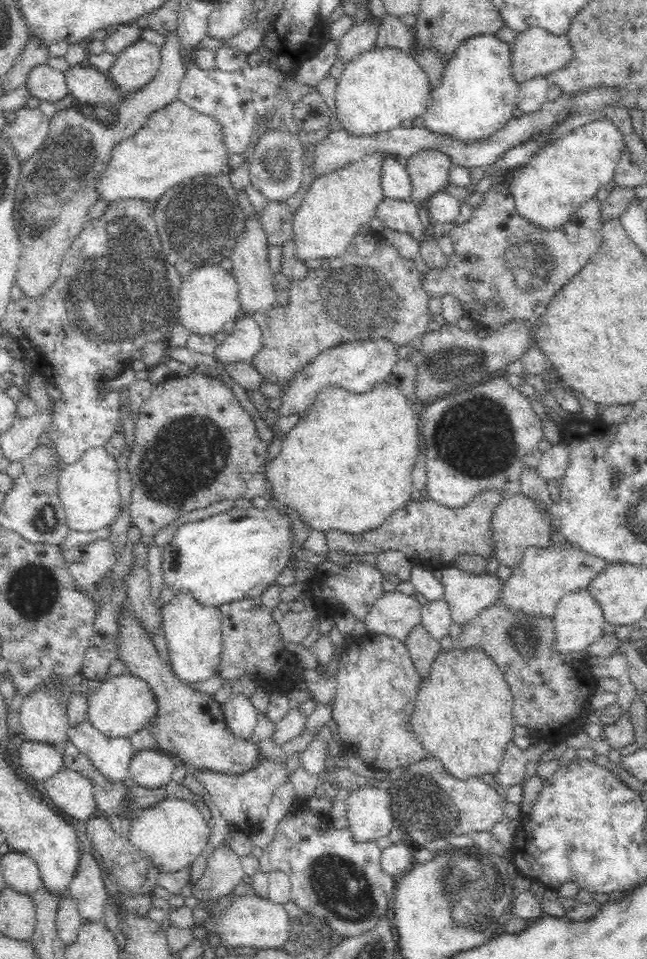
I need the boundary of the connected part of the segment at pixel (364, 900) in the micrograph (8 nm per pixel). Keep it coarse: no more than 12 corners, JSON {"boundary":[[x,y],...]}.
{"boundary":[[285,814],[259,870],[343,940],[388,914],[376,840],[328,814]]}

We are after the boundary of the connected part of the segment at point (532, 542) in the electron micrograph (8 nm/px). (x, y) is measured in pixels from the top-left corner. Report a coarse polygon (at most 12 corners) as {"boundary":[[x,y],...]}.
{"boundary":[[506,497],[493,515],[492,557],[514,569],[528,547],[550,547],[550,509]]}

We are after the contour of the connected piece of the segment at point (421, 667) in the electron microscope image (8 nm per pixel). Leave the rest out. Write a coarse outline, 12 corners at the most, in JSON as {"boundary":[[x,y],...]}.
{"boundary":[[422,623],[403,641],[418,675],[430,672],[441,651]]}

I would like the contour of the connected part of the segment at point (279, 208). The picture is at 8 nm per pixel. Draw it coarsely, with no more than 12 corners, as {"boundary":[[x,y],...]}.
{"boundary":[[269,201],[259,216],[270,245],[292,239],[294,213]]}

